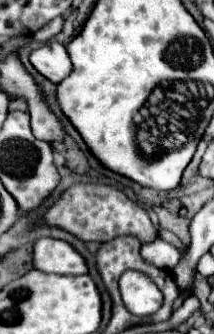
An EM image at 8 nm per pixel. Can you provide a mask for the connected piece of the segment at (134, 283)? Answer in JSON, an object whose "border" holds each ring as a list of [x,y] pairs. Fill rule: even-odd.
{"border":[[[134,270],[122,274],[120,292],[122,292],[124,306],[134,316],[150,316],[162,304],[162,294],[158,286],[148,276]]]}

